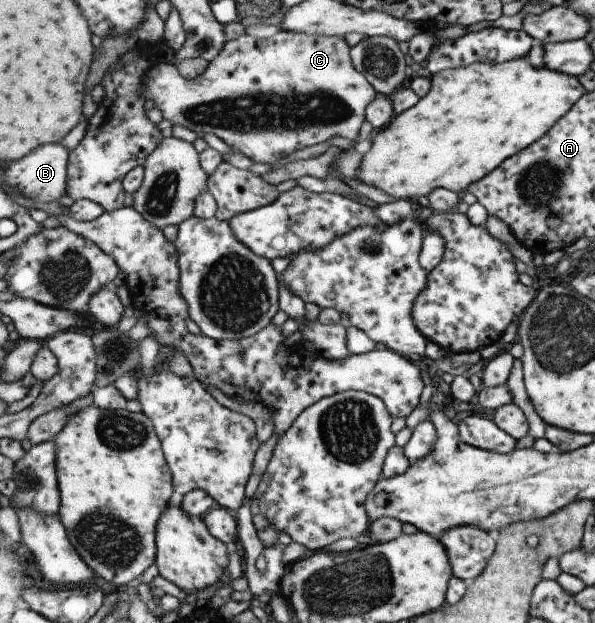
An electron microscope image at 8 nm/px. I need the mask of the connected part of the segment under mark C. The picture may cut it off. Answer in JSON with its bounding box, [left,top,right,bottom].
[142,31,379,164]

